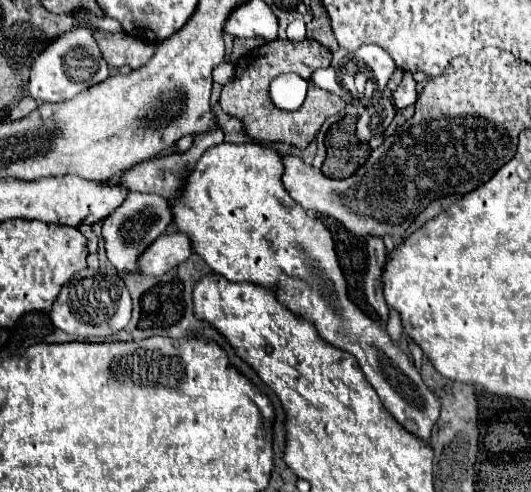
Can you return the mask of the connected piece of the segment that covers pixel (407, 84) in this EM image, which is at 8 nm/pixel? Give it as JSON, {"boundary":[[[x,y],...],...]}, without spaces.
{"boundary":[[[405,72],[405,78],[399,84],[399,88],[393,92],[391,100],[393,100],[395,108],[397,108],[397,112],[401,112],[403,108],[413,106],[417,102],[417,90],[415,90],[415,82],[413,82],[411,72]]]}

